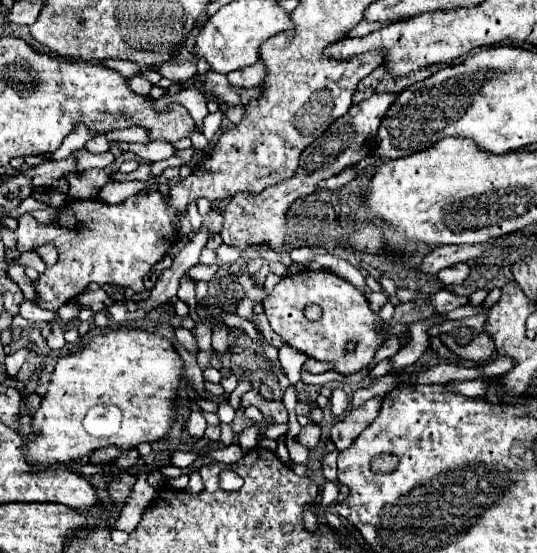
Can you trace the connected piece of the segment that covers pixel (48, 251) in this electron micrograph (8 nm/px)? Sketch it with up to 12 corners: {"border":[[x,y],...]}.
{"border":[[37,246],[35,252],[41,256],[45,266],[57,262],[55,246]]}

